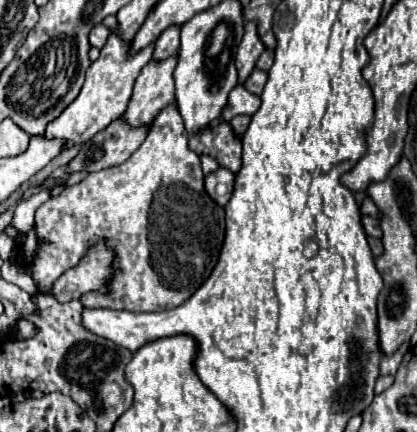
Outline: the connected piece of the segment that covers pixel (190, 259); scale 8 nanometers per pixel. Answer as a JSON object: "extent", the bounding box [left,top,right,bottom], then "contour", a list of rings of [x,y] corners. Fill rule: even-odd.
{"extent":[33,102,225,312],"contour":[[[175,102],[165,106],[153,120],[145,142],[131,154],[131,158],[123,164],[119,164],[117,168],[107,168],[105,172],[93,172],[87,178],[83,178],[81,182],[69,186],[67,190],[63,190],[57,198],[47,200],[45,204],[41,204],[35,212],[35,228],[37,228],[37,240],[45,240],[47,244],[39,248],[39,254],[35,258],[35,266],[33,266],[33,280],[41,286],[43,292],[49,290],[49,284],[53,284],[53,280],[57,280],[57,276],[61,276],[65,270],[69,270],[73,264],[77,264],[77,260],[83,256],[85,252],[85,244],[91,244],[93,240],[101,240],[107,238],[109,244],[113,244],[113,248],[117,248],[117,280],[113,280],[113,296],[97,296],[97,294],[89,294],[83,296],[81,302],[87,308],[111,308],[111,310],[127,310],[127,312],[161,312],[161,310],[171,310],[181,306],[185,300],[189,300],[193,296],[193,292],[209,278],[213,266],[217,264],[217,256],[225,238],[225,214],[223,208],[217,206],[205,192],[203,188],[203,170],[201,170],[201,162],[199,156],[195,152],[191,152],[189,148],[189,132],[185,130],[185,124],[181,120],[181,114],[177,112]]]}

